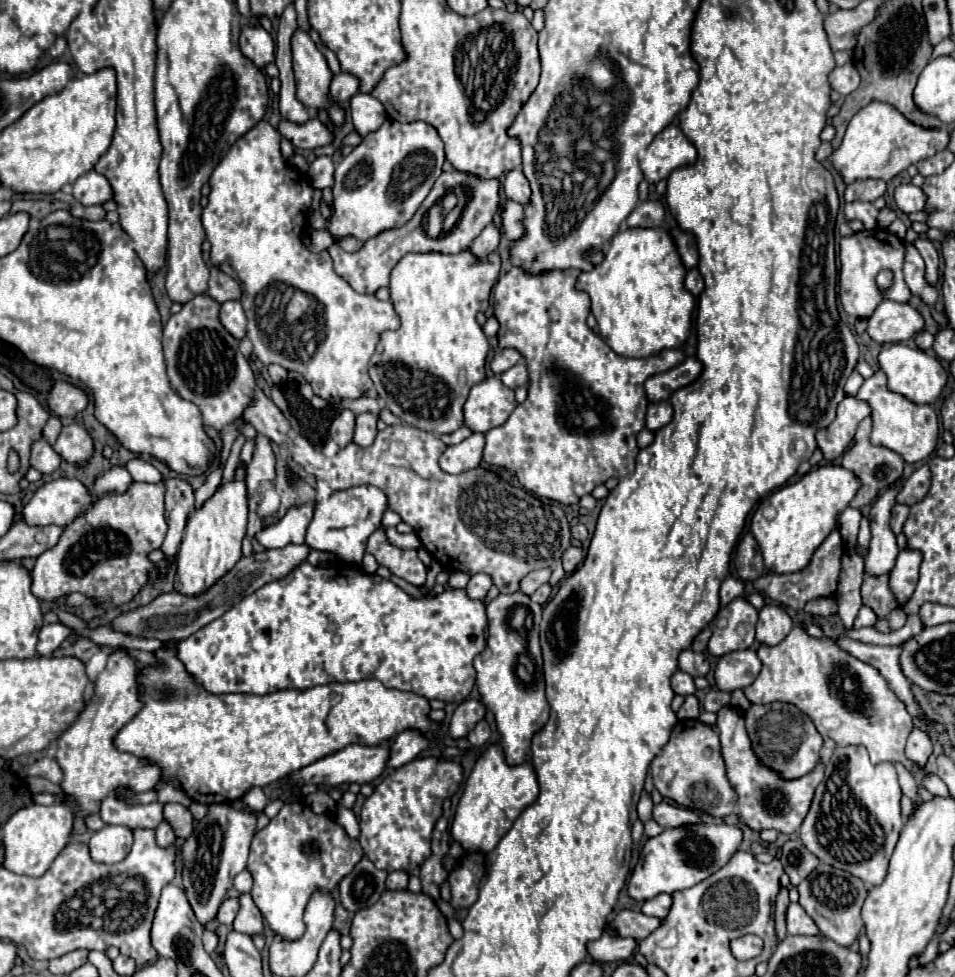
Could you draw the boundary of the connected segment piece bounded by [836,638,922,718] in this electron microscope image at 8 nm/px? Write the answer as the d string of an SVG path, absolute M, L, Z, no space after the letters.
M840 638L836 642L846 652L852 652L852 656L878 668L880 674L888 680L888 684L896 692L896 696L900 696L900 700L904 700L904 704L908 704L908 712L912 712L912 716L916 716L916 718L922 718L922 712L914 704L910 684L900 670L900 652L902 652L900 644L898 646L874 646L874 644L864 644L864 642L858 642L852 638Z

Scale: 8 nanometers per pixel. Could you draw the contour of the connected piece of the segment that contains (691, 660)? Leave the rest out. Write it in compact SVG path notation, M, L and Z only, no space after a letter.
M686 650L686 652L680 654L678 666L680 666L682 672L690 674L692 678L706 676L710 672L710 664L708 664L706 656L704 654L698 654L698 652L692 652L692 650Z

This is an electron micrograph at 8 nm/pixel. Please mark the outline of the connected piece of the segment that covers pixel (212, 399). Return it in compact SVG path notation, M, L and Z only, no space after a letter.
M200 294L186 302L178 314L172 314L164 326L166 372L174 392L198 406L204 426L220 430L242 416L256 382L250 380L250 366L238 350L238 340L218 324L218 302L210 300L198 310L198 300Z

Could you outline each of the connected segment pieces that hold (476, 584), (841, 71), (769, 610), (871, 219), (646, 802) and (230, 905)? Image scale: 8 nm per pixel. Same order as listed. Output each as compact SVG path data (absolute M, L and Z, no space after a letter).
M478 572L478 574L472 574L470 576L470 582L466 586L466 592L468 592L470 598L482 600L486 596L486 592L488 592L490 586L492 586L492 578L488 574L484 574L484 572Z
M848 62L848 64L844 64L844 66L836 66L836 68L830 72L828 80L830 80L830 86L832 86L836 92L840 92L842 96L848 96L850 92L854 92L854 90L858 88L858 84L860 84L860 74L858 74L858 70L854 68L854 64Z
M768 604L760 610L760 620L756 624L756 640L762 644L778 644L792 628L792 618L782 606Z
M850 202L844 206L844 216L846 216L846 222L860 220L870 230L876 226L878 210L872 206L872 202Z
M642 792L642 798L640 798L640 802L638 802L638 818L640 818L642 822L652 820L652 808L654 808L652 798L650 798L646 792Z
M226 898L226 900L222 902L222 906L220 906L220 912L218 912L216 920L218 920L220 924L232 924L238 910L240 910L238 898Z

